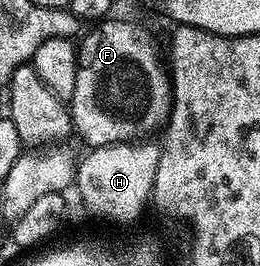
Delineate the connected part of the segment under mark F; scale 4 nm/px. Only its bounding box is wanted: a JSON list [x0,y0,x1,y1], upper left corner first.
[70,19,172,146]

